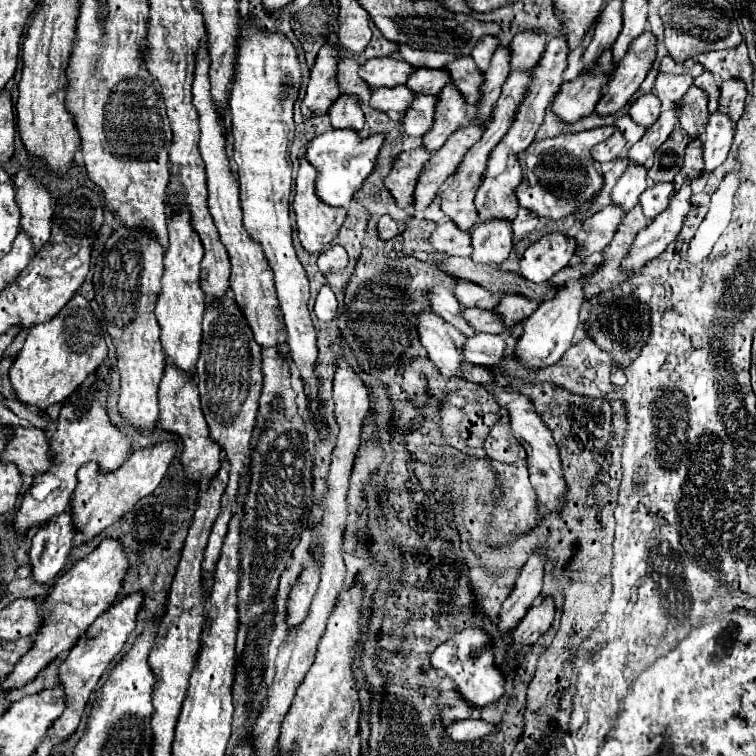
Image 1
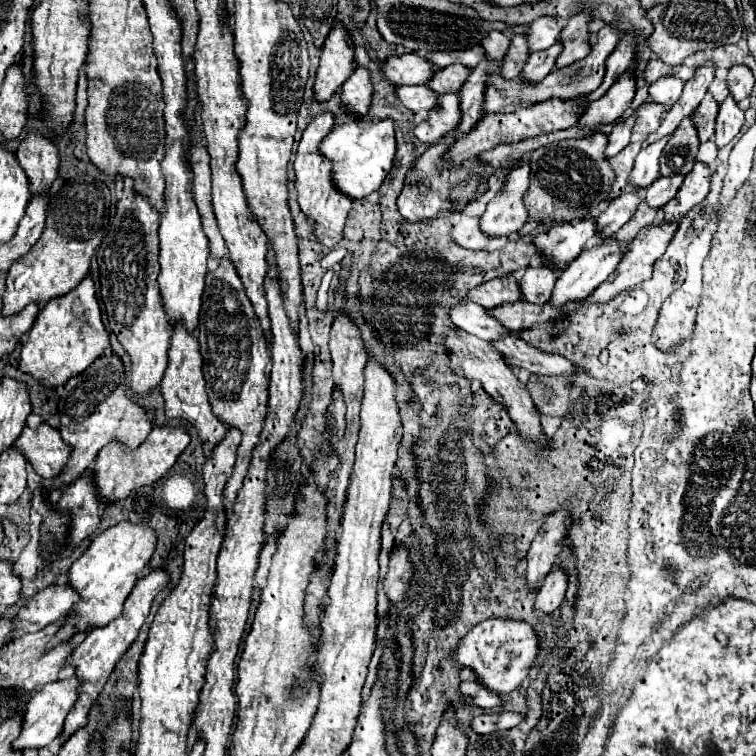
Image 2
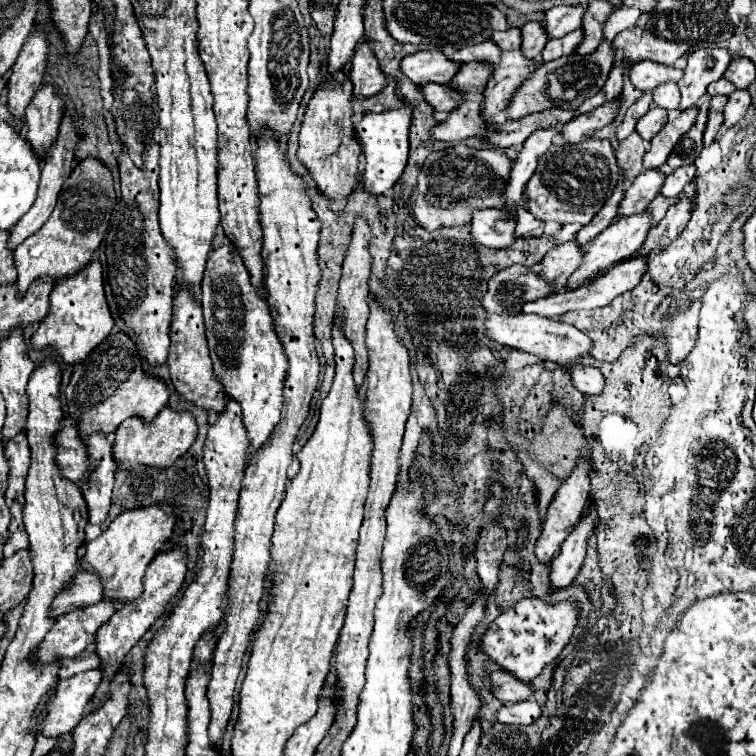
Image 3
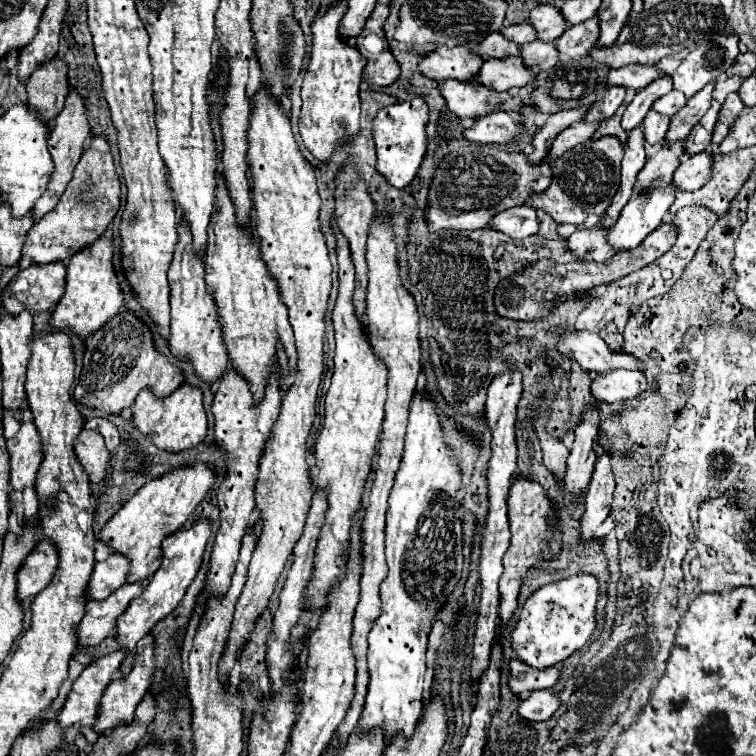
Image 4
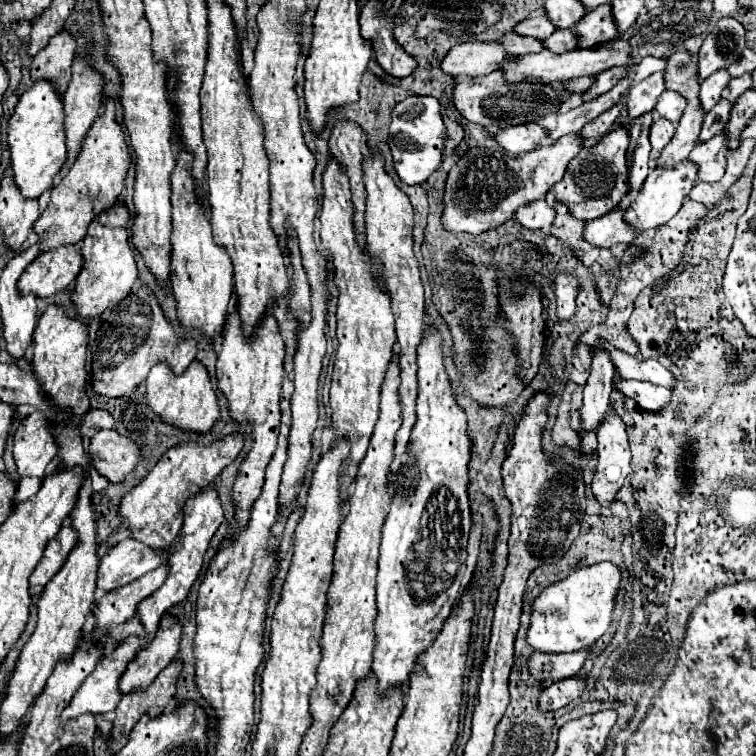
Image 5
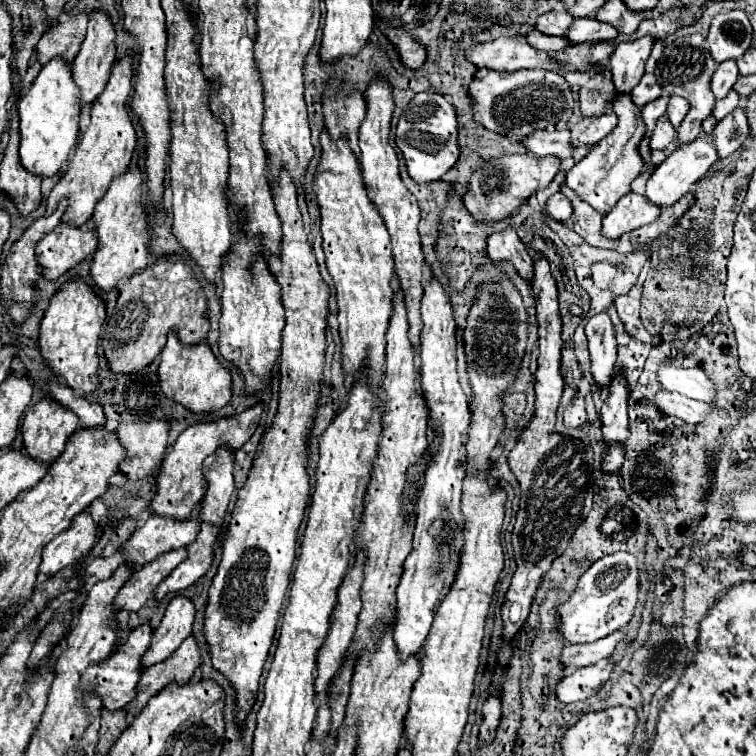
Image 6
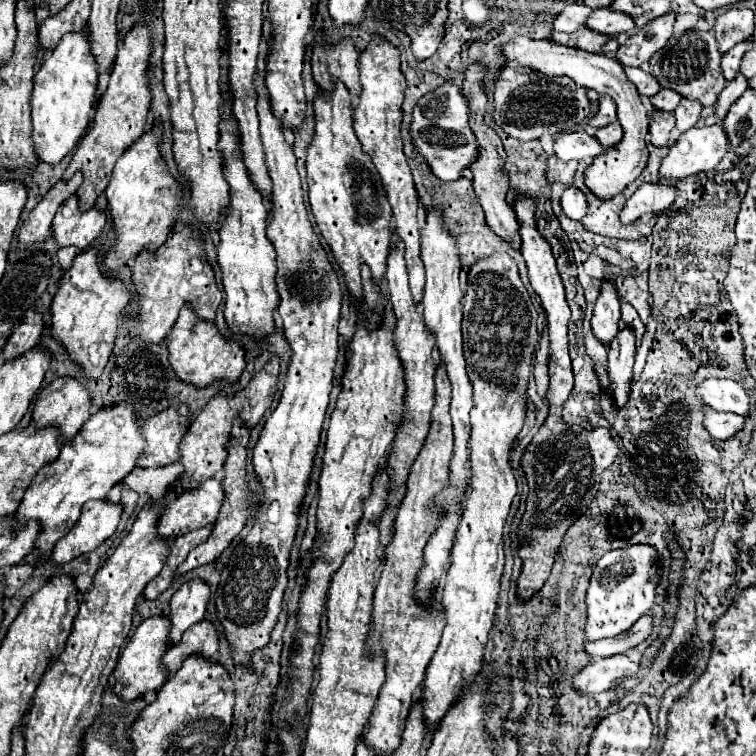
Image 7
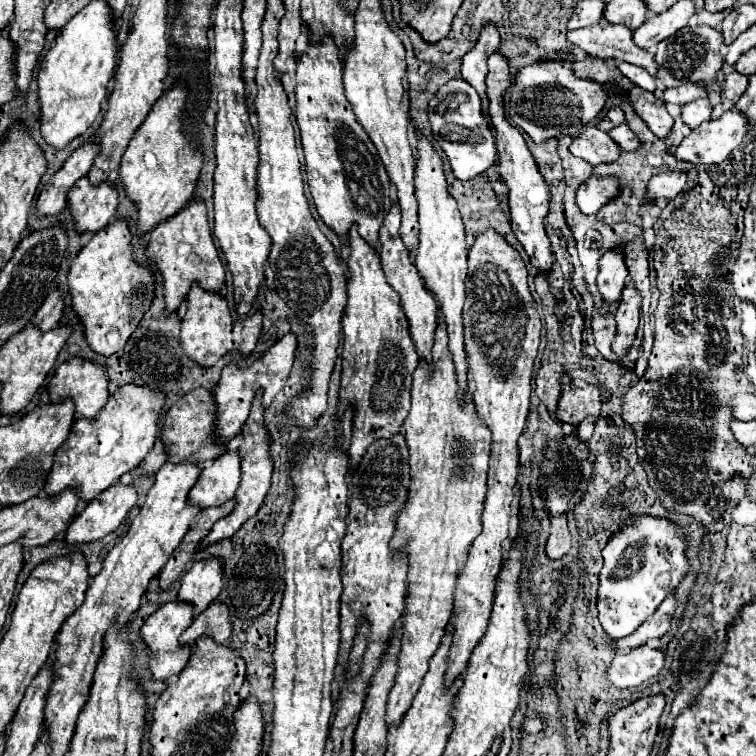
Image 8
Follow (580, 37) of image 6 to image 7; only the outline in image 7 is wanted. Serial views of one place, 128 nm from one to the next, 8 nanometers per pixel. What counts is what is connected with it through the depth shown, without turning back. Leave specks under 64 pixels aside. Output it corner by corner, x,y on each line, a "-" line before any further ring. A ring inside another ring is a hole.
596,8
592,10
592,14
588,16
586,28
594,30
594,32
602,32
604,36
612,36
612,34
618,34
618,32
628,32
628,30
634,30
634,20
624,14
624,12
616,12
612,8

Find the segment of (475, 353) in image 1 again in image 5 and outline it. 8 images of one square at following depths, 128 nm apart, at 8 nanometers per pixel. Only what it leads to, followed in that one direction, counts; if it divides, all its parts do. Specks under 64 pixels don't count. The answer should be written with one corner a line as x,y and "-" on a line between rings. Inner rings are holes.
618,380
614,382
614,388
624,398
636,400
636,404
640,404
644,410
650,410
650,412
662,410
670,396
670,390
662,386
654,386
650,382
640,382
640,380

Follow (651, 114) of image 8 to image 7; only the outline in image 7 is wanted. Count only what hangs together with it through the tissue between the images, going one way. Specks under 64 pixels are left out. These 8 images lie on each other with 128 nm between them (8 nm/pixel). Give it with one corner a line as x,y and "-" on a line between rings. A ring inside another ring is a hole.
654,110
650,122
650,144
662,148
668,146
668,134
674,128
674,116
670,112

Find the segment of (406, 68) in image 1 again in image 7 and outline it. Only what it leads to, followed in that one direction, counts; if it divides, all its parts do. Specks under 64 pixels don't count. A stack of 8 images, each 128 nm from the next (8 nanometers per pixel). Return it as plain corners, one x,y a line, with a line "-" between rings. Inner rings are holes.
526,36
506,42
502,48
502,56
506,62
518,62
520,66
542,72
546,76
568,76
578,86
592,88
598,94
608,94
614,98
616,108
618,108
616,110
618,120
624,130
622,140
614,148
606,148
606,156
598,156
598,160
592,160
592,164
584,170
584,184
590,188
590,192
596,198
610,200
612,196
620,194
630,182
634,182
642,174
642,170
646,168
646,162
648,162
648,148
646,148
648,114
646,114
644,104
640,102
640,96
654,96
660,90
660,84
652,74
648,74
640,68
624,68
618,60
606,58
604,54
590,54
590,52
584,52
578,48
554,44
550,40
532,40

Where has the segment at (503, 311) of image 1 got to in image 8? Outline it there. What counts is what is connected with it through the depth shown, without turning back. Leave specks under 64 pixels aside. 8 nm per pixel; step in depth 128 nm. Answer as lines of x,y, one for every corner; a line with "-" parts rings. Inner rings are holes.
662,172
650,178
648,186
646,186
646,194
644,194
644,202
656,202
658,198
664,200
674,200
686,184
686,174
684,172

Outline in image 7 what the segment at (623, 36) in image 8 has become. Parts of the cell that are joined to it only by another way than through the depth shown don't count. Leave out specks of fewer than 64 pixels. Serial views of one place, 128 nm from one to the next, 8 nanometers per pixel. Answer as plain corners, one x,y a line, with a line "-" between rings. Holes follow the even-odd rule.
578,28
578,32
566,34
566,32
552,32
550,34
550,42
558,42
562,46
572,46
572,48
582,48
586,52
616,52
618,50
618,42
612,40
610,36
602,36
598,32
592,32
588,28

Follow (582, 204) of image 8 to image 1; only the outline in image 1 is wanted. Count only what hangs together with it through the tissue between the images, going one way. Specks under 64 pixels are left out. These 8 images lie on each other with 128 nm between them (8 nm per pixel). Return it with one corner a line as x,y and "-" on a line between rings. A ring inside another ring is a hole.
454,222
440,224
432,236
430,244
436,252
440,254
452,254
452,256
470,256
472,246
470,246
470,232
460,230

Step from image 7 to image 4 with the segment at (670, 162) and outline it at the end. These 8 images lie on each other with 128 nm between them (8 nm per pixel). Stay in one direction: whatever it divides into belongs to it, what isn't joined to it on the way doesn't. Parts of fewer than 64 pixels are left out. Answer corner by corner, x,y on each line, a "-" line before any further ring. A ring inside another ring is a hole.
668,184
666,188
658,188
646,196
634,196
620,212
616,224
608,230
608,244
614,252
634,250
640,246
642,240
662,224
670,204
674,202
674,194
676,188

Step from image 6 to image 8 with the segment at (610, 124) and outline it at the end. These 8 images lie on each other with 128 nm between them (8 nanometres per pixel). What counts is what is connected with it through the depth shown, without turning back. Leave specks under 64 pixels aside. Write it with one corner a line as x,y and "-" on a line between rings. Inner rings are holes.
620,124
618,128
612,128
608,134
616,144
620,144
622,150
636,150
640,146
638,138
634,136
634,132
626,124

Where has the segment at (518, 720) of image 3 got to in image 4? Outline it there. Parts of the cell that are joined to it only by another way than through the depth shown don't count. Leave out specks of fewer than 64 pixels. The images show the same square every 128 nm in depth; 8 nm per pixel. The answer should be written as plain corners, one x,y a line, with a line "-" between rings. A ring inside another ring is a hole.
538,690
520,702
516,712
524,720
542,722
542,720
552,718
552,714
558,710
558,706
560,706
560,700
552,690

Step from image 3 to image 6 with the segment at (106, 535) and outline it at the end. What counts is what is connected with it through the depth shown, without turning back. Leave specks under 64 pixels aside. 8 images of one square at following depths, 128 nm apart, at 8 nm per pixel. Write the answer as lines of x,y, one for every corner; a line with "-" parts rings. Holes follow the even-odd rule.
256,404
254,408
242,412
240,416
224,418
218,422
198,422
198,424
186,428
174,442
172,450
164,456
158,472
154,474
156,492
148,504
148,510
156,516
174,516
176,520
186,520
186,516
190,516
192,508
200,502
204,488
206,488
206,480
204,480
204,472
202,472
204,458
214,454
220,446
226,446
232,452
240,450
254,434
254,430
260,422
262,410
264,410
264,406

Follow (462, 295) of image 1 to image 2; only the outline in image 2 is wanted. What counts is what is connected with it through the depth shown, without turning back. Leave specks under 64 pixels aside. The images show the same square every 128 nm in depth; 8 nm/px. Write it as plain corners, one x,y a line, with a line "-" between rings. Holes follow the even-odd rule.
508,274
508,276
488,280
476,288
472,288
468,292
468,298
474,300
476,304
480,304
482,308
490,310
490,308
496,308
506,302
516,302
522,298
522,294
518,290
518,282
514,278
510,278
510,274

